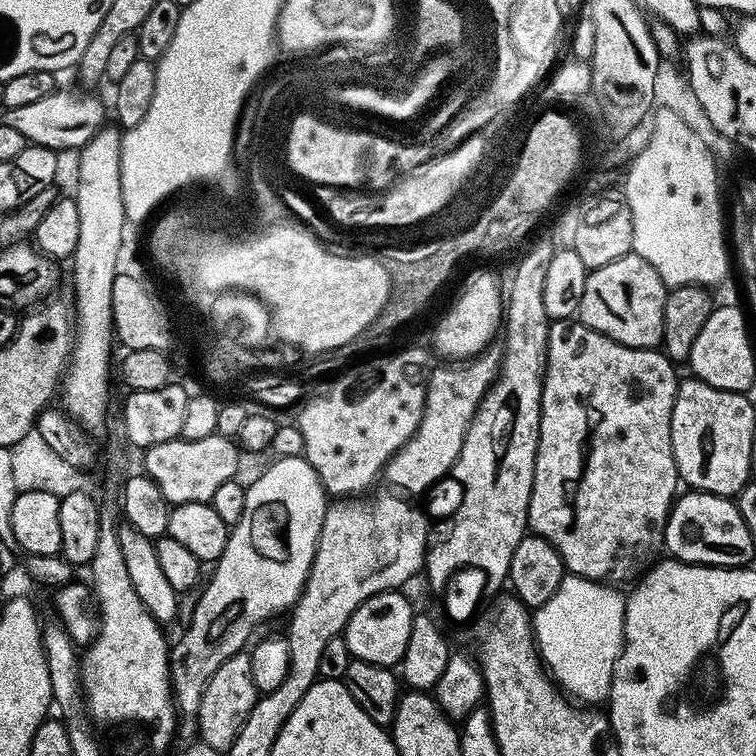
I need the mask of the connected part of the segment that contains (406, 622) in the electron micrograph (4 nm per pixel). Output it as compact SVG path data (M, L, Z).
M403 591L383 592L370 598L360 609L350 618L349 624L343 632L343 638L346 646L350 646L350 654L353 660L370 662L373 666L382 666L383 668L399 669L400 663L406 658L406 650L410 650L410 634L414 631L414 622L417 613L412 612L412 604L404 597Z

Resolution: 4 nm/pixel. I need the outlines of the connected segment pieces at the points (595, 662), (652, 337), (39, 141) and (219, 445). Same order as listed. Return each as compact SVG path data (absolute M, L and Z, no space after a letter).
M566 578L558 594L534 616L538 651L547 671L569 697L584 706L600 706L612 694L614 670L624 650L626 607L625 597L616 592L604 582Z
M635 254L618 258L616 262L593 271L586 282L586 292L578 313L579 323L590 326L590 330L598 330L598 334L606 334L606 338L614 338L622 346L631 348L659 349L664 342L664 323L666 322L666 302L670 289L664 280L646 262L646 258Z
M57 90L31 106L7 109L2 122L12 130L21 132L29 143L37 147L49 148L59 152L66 149L83 150L105 127L106 108L94 94L80 97L70 92Z
M217 434L210 438L201 440L178 439L166 442L162 446L147 449L144 460L143 471L162 490L169 506L178 504L211 504L214 494L218 494L221 486L226 486L226 482L237 479L240 472L241 449L238 447L235 439L227 440L224 434Z

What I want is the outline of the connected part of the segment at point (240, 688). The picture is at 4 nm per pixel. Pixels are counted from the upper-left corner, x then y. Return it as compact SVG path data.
M241 654L230 658L214 678L206 686L206 694L202 694L202 702L194 724L200 727L199 739L211 749L227 754L238 741L242 728L246 726L247 719L259 703L262 693L256 688L252 677L251 655Z

